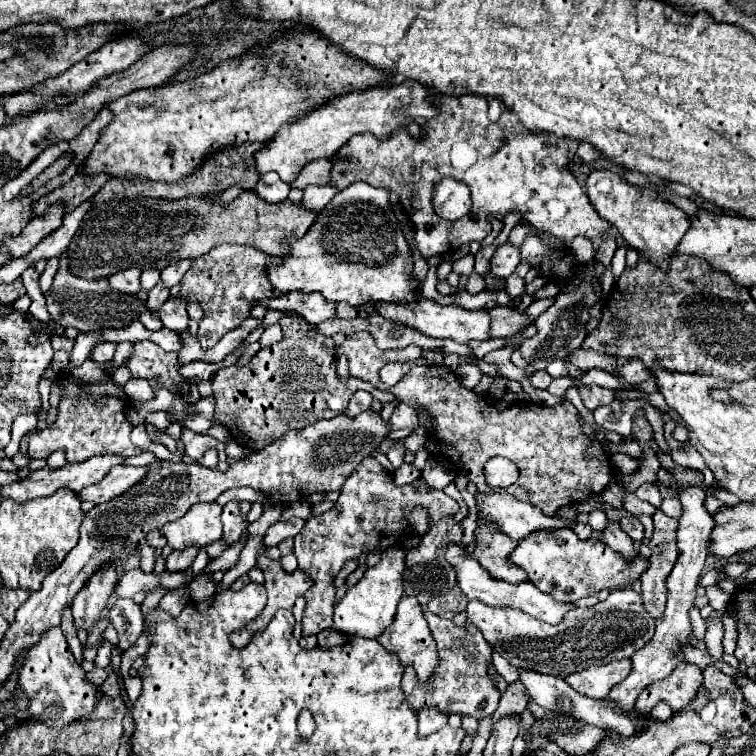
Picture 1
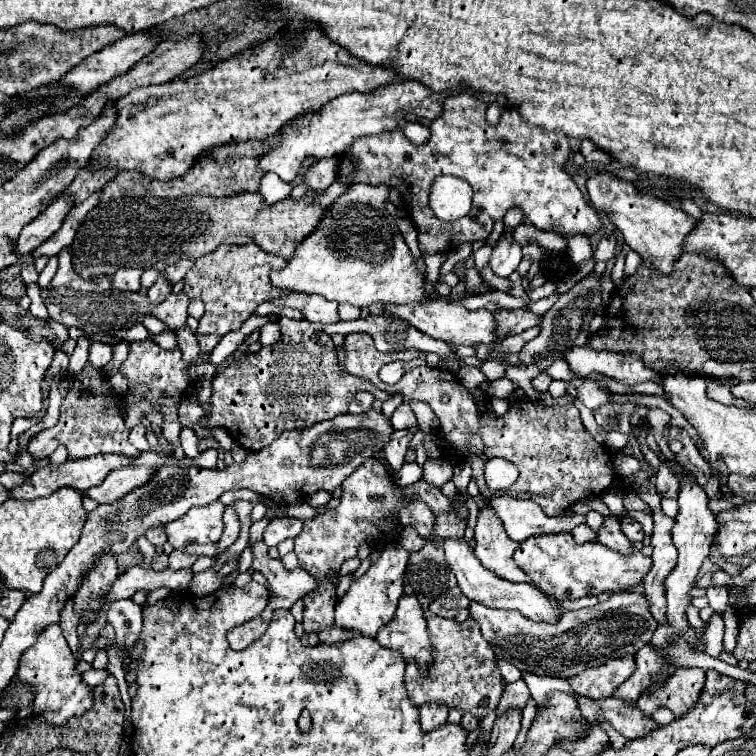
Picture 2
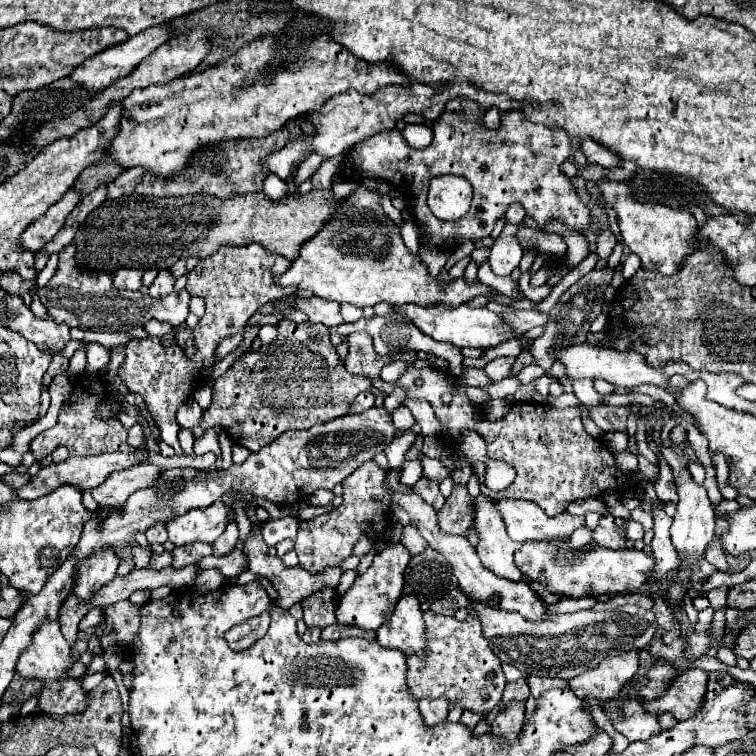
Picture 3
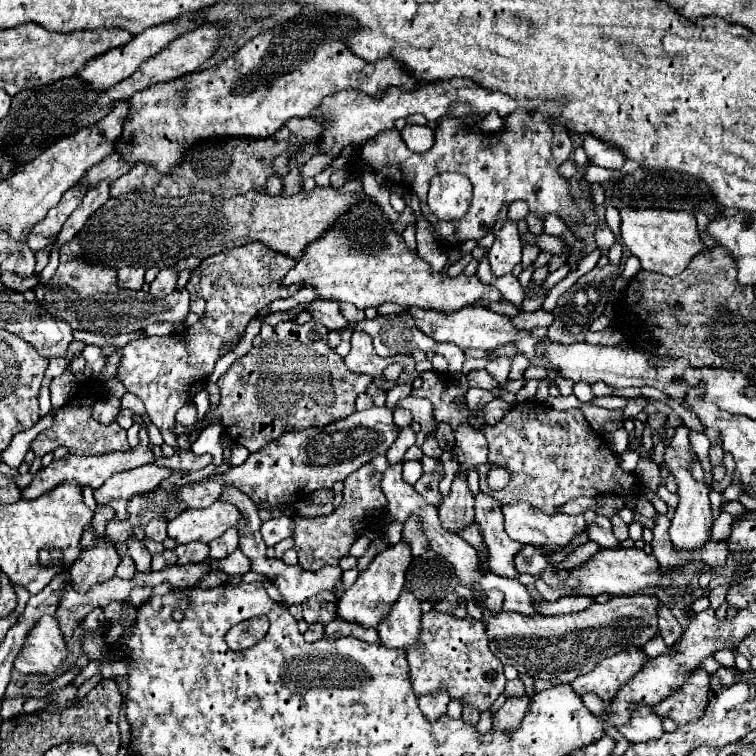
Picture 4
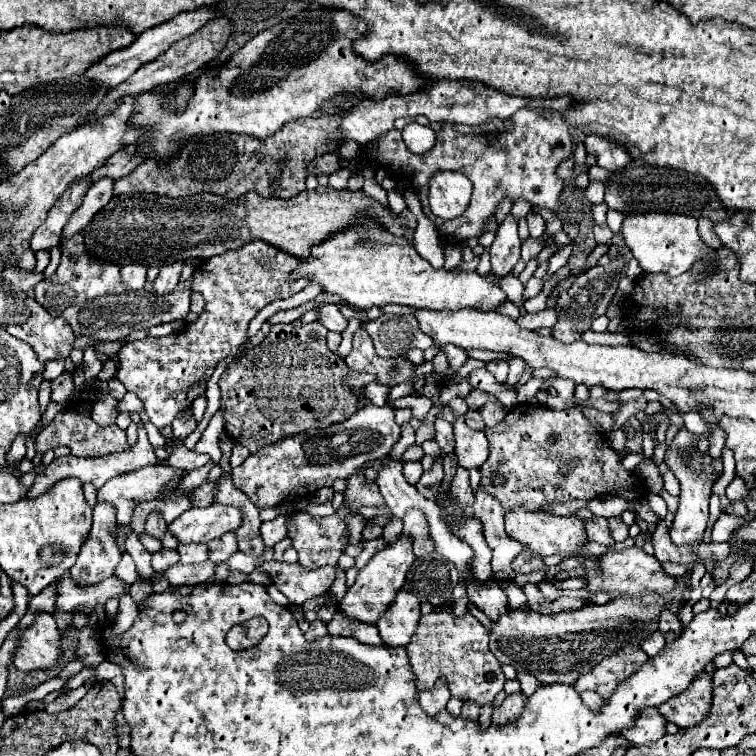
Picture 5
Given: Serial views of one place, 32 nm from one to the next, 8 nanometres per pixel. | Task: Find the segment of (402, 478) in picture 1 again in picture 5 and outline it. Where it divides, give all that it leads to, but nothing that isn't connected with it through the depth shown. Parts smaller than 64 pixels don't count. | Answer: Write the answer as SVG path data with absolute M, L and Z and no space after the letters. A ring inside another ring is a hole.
M404 462L404 478L410 482L410 484L416 484L422 476L422 466L420 462Z

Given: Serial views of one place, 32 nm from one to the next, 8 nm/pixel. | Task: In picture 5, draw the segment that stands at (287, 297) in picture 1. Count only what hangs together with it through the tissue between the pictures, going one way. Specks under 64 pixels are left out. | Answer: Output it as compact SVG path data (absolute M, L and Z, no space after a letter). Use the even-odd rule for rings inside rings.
M320 304L314 308L318 312L318 322L324 324L332 332L344 332L348 326L348 320L340 314L340 308L336 304Z

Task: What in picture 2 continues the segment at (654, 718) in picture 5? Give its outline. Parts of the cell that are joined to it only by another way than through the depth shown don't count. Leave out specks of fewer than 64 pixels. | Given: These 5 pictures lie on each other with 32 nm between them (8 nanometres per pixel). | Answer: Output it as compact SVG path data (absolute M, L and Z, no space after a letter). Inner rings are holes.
M576 696L576 700L580 700L580 712L588 716L588 724L600 724L600 718L604 718L628 740L646 736L652 728L656 728L656 722L650 716L644 716L636 704L624 704L624 700L618 698L592 700Z

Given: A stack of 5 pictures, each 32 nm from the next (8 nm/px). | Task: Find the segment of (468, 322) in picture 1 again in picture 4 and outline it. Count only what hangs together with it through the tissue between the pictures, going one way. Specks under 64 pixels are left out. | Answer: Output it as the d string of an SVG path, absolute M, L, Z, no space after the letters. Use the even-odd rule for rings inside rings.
M412 306L412 308L406 308L406 314L410 314L416 320L416 326L424 334L432 336L436 342L452 342L460 348L480 348L480 350L494 350L508 342L514 342L520 354L526 354L534 366L540 366L540 360L536 358L536 352L534 352L534 344L538 342L538 338L530 336L526 330L516 330L508 316L496 314L484 306L468 306L468 308L454 310L454 312L422 310L422 308Z

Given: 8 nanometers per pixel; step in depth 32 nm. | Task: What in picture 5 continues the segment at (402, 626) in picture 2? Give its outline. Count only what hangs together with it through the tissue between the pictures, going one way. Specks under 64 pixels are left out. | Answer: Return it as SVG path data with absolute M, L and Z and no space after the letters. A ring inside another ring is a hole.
M400 590L390 604L390 610L378 620L376 628L382 636L382 642L390 648L408 646L416 634L420 620L420 602L412 592Z

